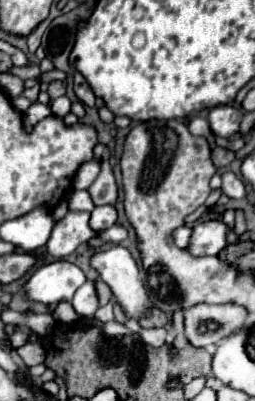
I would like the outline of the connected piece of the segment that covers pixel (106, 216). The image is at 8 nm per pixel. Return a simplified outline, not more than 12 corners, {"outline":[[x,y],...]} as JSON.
{"outline":[[114,205],[94,207],[90,227],[94,231],[108,229],[116,223]]}

